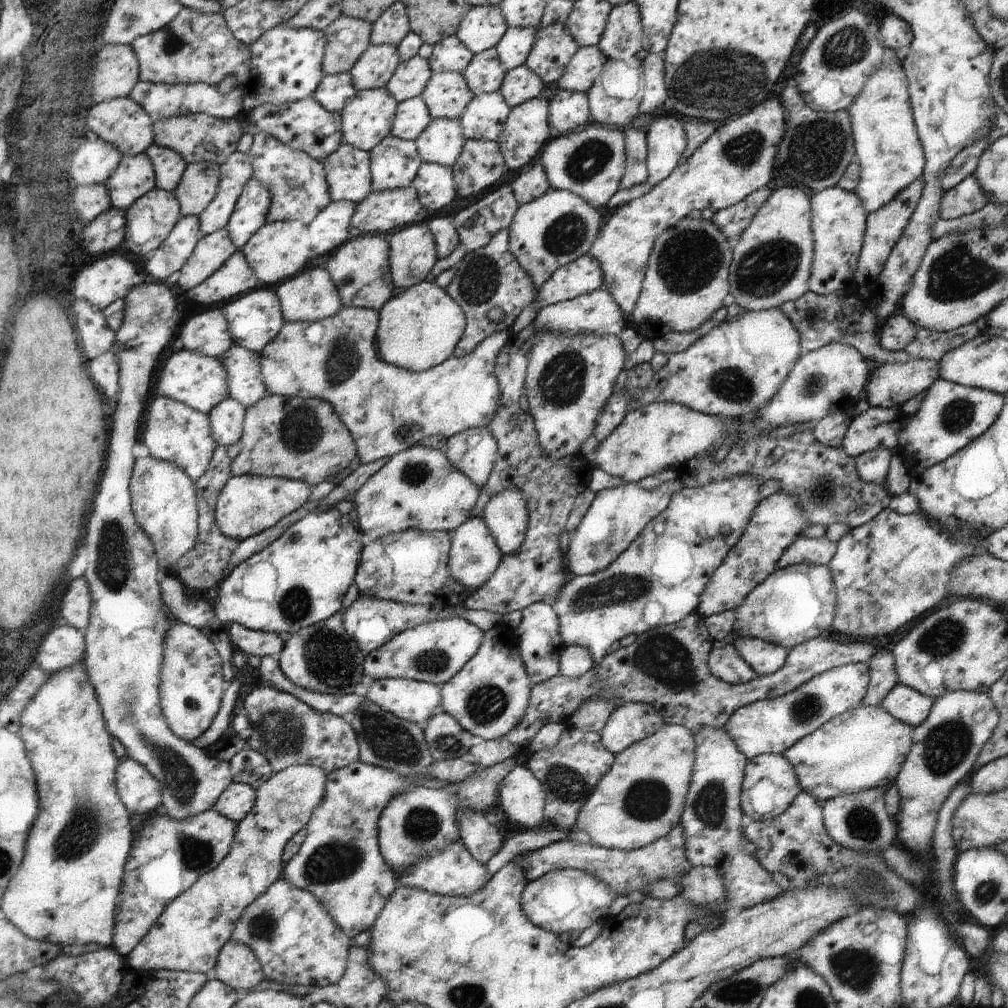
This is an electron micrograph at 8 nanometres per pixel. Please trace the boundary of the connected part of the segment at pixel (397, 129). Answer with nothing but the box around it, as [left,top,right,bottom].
[391,97,432,141]

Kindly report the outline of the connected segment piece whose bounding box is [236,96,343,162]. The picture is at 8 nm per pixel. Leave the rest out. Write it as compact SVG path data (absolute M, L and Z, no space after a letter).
M312 96L279 105L265 104L254 108L247 114L240 113L236 118L239 120L242 134L254 136L262 132L273 136L288 148L305 152L318 162L326 160L343 142L341 113L326 110Z

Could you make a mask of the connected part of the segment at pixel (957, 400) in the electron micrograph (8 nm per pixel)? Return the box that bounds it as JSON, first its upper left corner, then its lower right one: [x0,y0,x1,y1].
[896,378,1003,472]

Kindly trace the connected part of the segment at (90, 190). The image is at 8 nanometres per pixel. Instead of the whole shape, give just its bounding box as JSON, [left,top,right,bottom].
[74,183,111,223]

